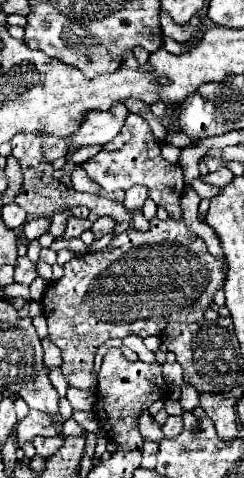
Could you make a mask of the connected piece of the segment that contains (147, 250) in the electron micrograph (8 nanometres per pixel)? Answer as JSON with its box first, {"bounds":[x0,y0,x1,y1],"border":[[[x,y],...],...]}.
{"bounds":[43,219,221,391],"border":[[[153,219],[147,233],[127,229],[117,235],[103,251],[75,255],[65,263],[65,275],[47,287],[43,297],[43,313],[49,325],[49,339],[61,349],[61,371],[71,387],[95,391],[95,353],[97,347],[115,337],[127,335],[159,335],[167,327],[167,321],[203,321],[203,311],[211,305],[213,293],[221,285],[221,261],[217,261],[205,247],[203,239],[191,235],[181,221]]]}

